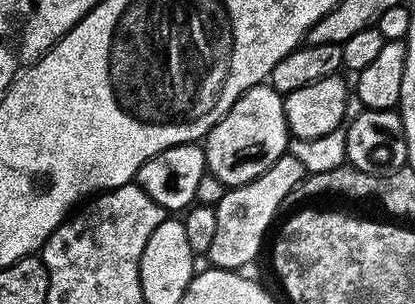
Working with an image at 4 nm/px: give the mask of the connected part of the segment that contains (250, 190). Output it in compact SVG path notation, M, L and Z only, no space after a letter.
M287 154L258 180L229 189L228 195L215 207L218 230L215 233L213 247L206 255L207 261L212 261L209 263L218 270L247 271L247 266L259 256L268 229L275 224L276 217L282 214L286 196L297 190L305 177L306 171L302 164L296 157Z

